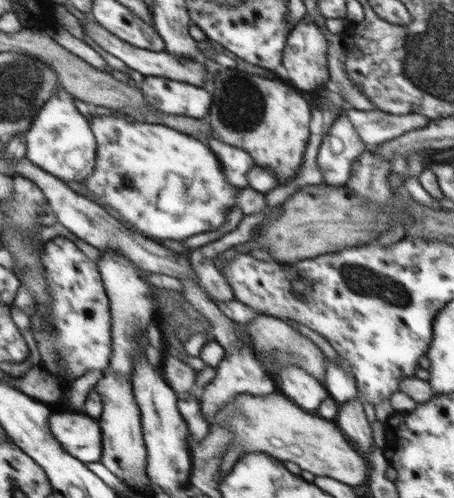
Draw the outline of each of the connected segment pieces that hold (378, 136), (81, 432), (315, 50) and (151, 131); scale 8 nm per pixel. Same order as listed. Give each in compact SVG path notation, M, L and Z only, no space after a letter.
M350 107L344 115L350 119L358 137L368 148L399 138L429 124L429 118L423 115L394 115L381 109L364 111Z
M52 410L49 416L49 429L64 450L83 463L98 462L102 454L102 431L98 419L81 411L61 413Z
M310 15L298 21L288 33L282 56L282 65L288 73L288 84L300 92L307 93L330 87L328 69L328 41Z
M94 114L90 127L96 137L96 164L89 178L83 182L84 188L104 206L116 210L124 222L132 224L145 236L180 241L194 234L212 232L226 222L230 209L238 207L236 194L240 189L232 187L225 179L219 160L208 150L206 143L162 124L137 122L125 115L114 118Z

